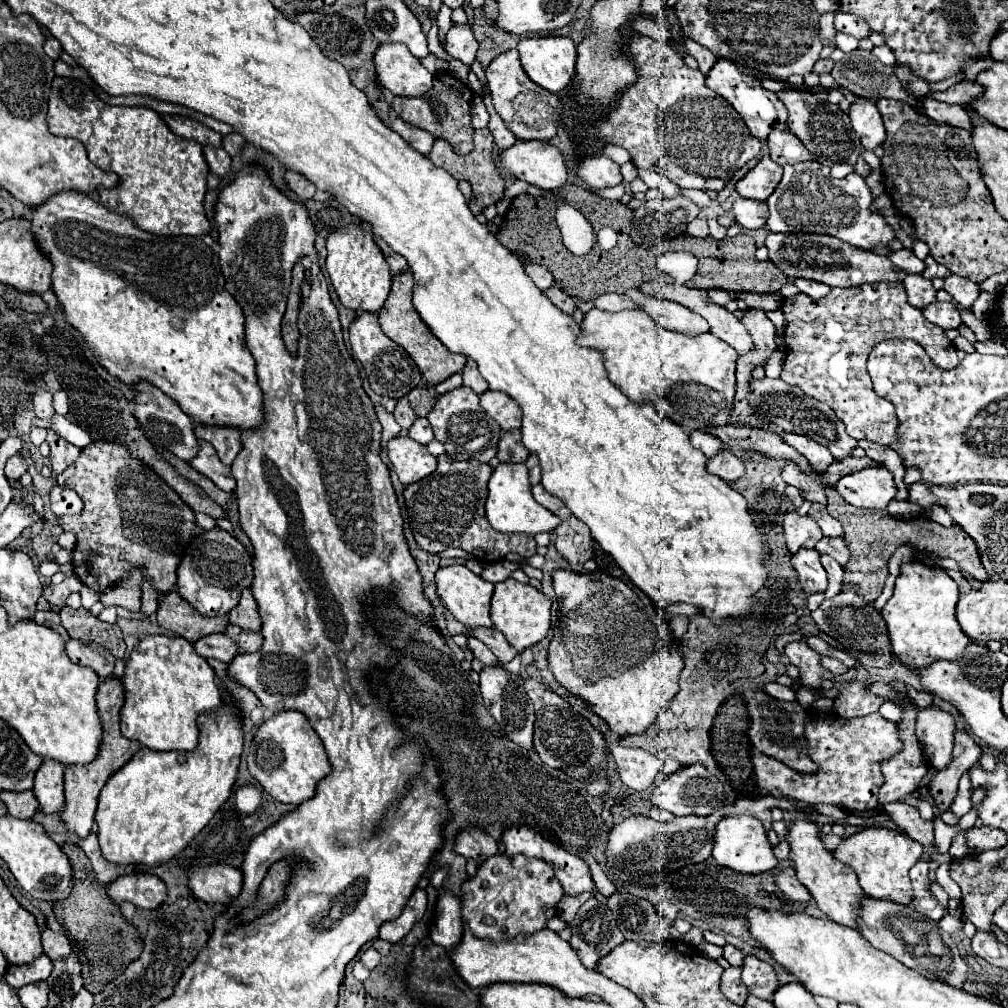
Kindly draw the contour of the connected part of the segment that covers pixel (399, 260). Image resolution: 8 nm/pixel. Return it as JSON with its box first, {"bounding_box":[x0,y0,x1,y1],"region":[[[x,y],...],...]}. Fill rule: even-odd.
{"bounding_box":[377,238,407,274],"region":[[[377,238],[377,246],[379,246],[379,250],[383,252],[383,256],[385,256],[387,264],[391,266],[391,272],[393,272],[393,274],[399,274],[399,272],[407,270],[407,262],[405,262],[405,258],[403,258],[401,254],[393,252],[393,250],[387,246],[387,242],[385,242],[385,240]]]}

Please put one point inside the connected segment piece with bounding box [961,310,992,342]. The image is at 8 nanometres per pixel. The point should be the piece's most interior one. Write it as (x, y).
(981, 329)

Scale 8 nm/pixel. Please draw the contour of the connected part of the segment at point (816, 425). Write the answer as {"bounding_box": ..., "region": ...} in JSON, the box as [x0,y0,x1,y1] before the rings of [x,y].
{"bounding_box":[749,378,857,460],"region":[[[771,378],[751,380],[749,382],[749,388],[751,388],[749,406],[755,410],[755,414],[763,414],[773,424],[777,424],[783,432],[805,434],[805,436],[813,438],[815,442],[827,446],[835,460],[841,460],[841,458],[849,456],[851,450],[857,446],[857,440],[853,440],[845,432],[845,426],[841,424],[841,420],[837,420],[835,412],[827,404],[823,404],[819,400],[813,400],[805,392],[801,392],[801,388],[789,386],[781,378],[777,378],[777,380],[771,380]]]}

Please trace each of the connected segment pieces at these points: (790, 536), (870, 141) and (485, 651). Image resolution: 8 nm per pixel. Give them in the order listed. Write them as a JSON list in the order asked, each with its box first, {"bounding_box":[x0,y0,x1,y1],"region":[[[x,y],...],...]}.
[{"bounding_box":[783,512,823,554],"region":[[[797,512],[785,514],[783,530],[785,530],[787,550],[791,554],[795,554],[799,548],[815,548],[817,540],[823,538],[823,532],[813,518],[811,516],[801,516]]]},{"bounding_box":[849,98,885,150],"region":[[[857,98],[849,108],[849,118],[855,134],[861,138],[865,150],[875,150],[885,140],[885,126],[875,102]]]},{"bounding_box":[468,637,497,666],"region":[[[475,637],[468,638],[468,646],[472,650],[475,658],[479,659],[483,666],[492,666],[497,663],[494,654]]]}]

